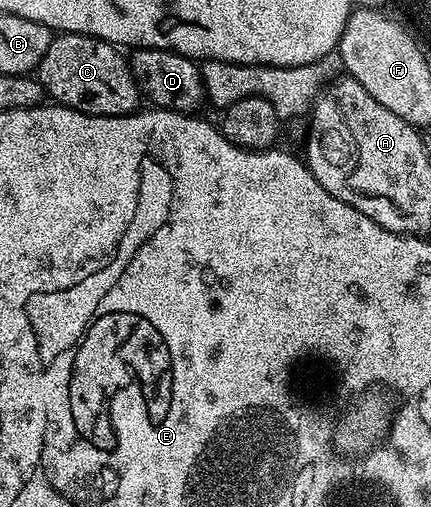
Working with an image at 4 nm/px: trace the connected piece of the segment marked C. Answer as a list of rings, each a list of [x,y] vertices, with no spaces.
[[[62,32],[54,35],[47,54],[39,61],[35,69],[35,78],[45,88],[46,97],[62,108],[74,108],[76,112],[86,112],[89,116],[129,116],[138,111],[143,97],[129,71],[126,57],[120,56],[118,49],[106,40],[96,40],[93,36],[84,36],[82,32]]]

